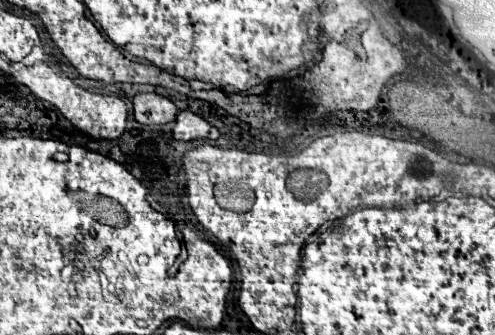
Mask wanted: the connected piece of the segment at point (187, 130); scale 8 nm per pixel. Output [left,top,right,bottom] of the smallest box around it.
[174,110,220,140]

